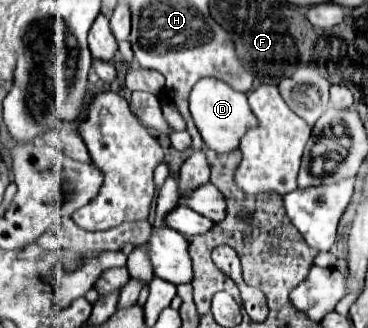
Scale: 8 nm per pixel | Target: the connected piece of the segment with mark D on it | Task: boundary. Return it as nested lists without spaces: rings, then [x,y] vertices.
[[[200,79],[192,91],[190,91],[190,113],[192,119],[202,135],[202,141],[208,149],[216,153],[228,153],[238,147],[240,137],[256,125],[256,117],[250,111],[250,105],[246,101],[246,93],[240,93],[228,83],[218,81],[218,79]]]

